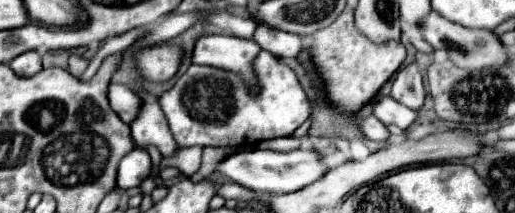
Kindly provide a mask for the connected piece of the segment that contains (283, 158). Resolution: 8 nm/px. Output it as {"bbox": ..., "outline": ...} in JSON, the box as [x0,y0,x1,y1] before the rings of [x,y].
{"bbox":[217,149,327,193],"outline":[[[295,149],[291,153],[279,153],[279,151],[243,151],[225,157],[217,165],[217,173],[225,175],[229,181],[239,183],[243,187],[258,193],[289,193],[303,189],[305,185],[311,185],[315,179],[323,177],[327,167],[321,163],[319,155],[315,151]]]}

